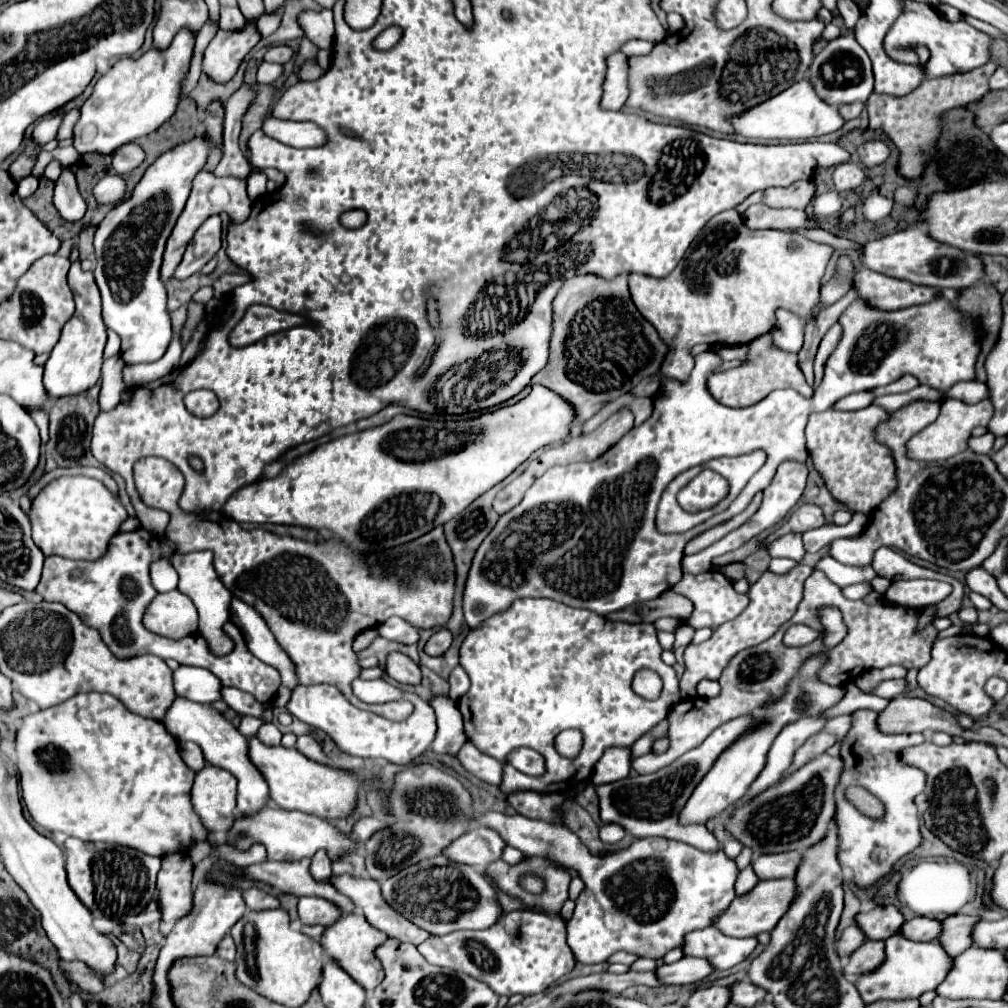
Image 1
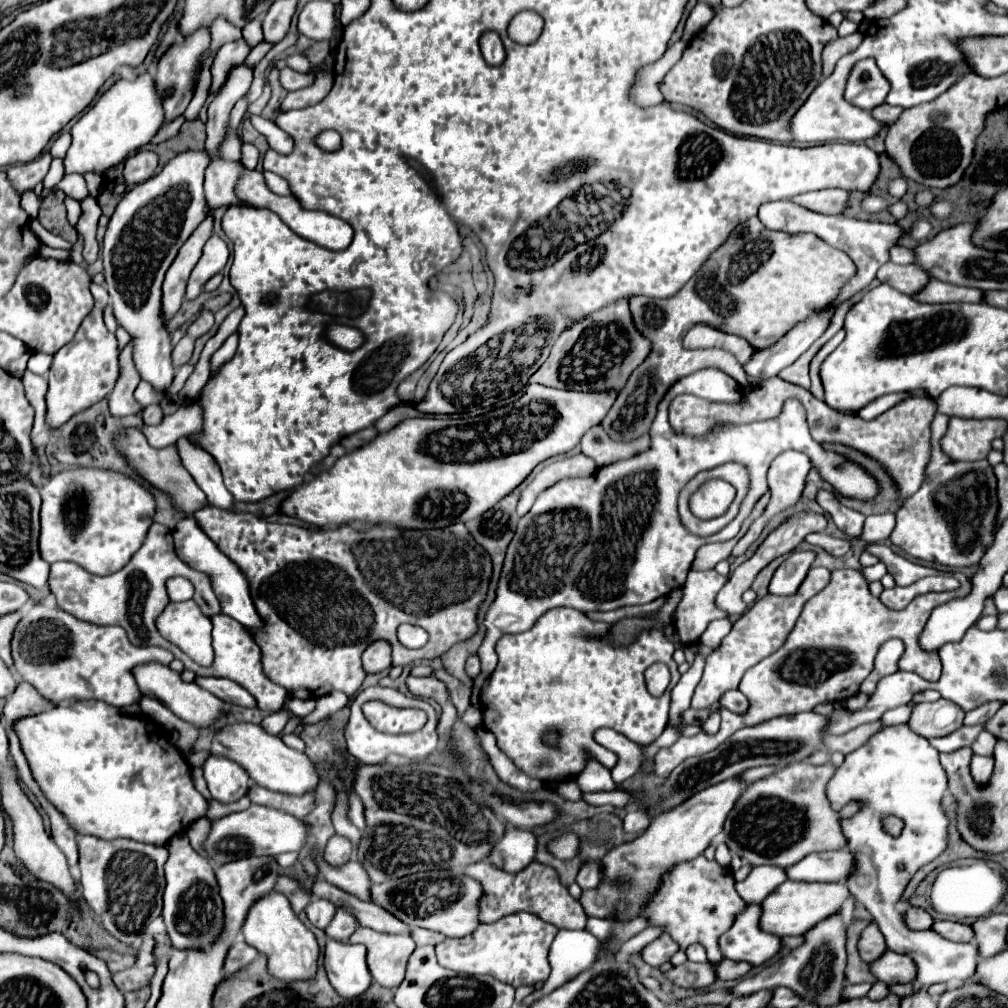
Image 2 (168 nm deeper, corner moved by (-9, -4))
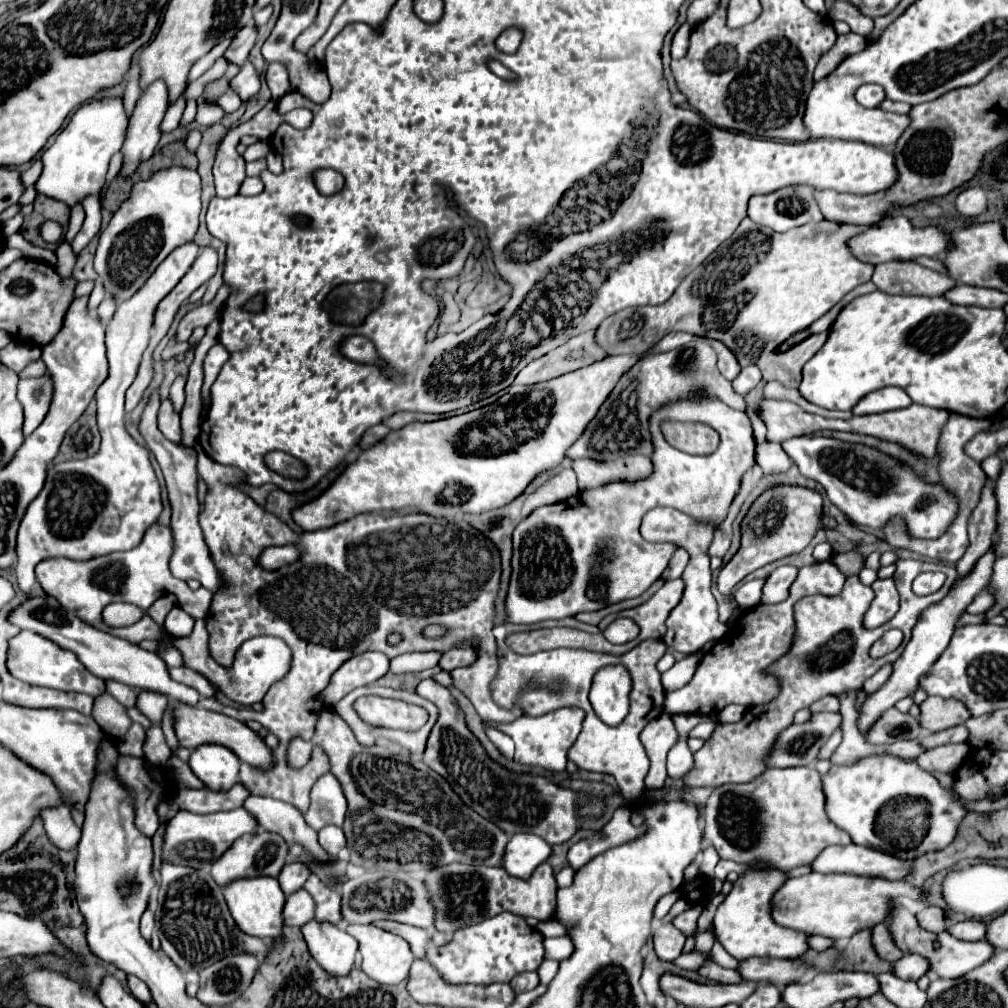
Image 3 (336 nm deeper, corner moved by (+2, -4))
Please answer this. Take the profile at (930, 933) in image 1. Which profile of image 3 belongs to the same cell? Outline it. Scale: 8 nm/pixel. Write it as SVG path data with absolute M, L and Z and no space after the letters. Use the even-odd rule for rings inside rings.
M963 920L949 926L949 932L961 940L981 940L985 938L987 924L983 920Z

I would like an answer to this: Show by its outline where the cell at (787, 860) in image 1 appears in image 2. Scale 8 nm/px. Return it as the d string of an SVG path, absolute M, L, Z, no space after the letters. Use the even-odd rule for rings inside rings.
M850 850L836 852L814 852L786 870L790 880L808 880L808 882L836 882L848 878L852 872L852 854Z

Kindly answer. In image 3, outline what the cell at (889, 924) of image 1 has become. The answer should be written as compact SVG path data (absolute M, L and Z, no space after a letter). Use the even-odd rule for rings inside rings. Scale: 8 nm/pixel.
M937 906L923 908L923 910L917 914L917 920L919 920L921 928L925 928L925 930L929 930L929 932L945 932L947 926L949 926L949 920L947 920L943 908L937 908Z

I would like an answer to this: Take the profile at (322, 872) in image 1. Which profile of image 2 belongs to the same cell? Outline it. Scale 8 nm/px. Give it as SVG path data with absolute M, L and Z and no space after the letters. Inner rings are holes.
M334 834L334 836L330 838L326 850L324 850L324 860L326 860L330 866L342 866L342 864L346 864L346 862L350 860L352 852L354 852L352 844L350 844L346 838Z

